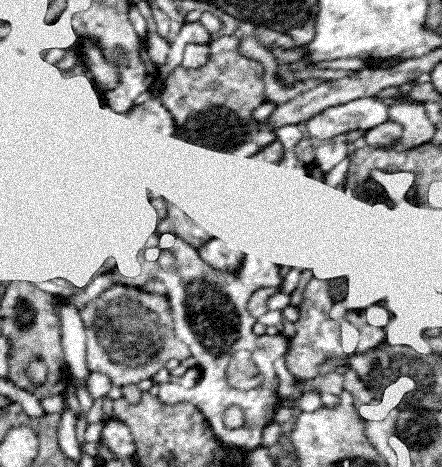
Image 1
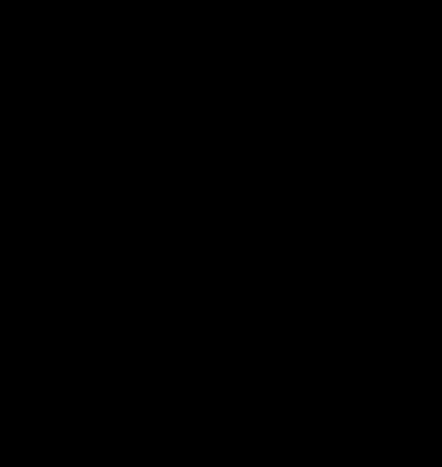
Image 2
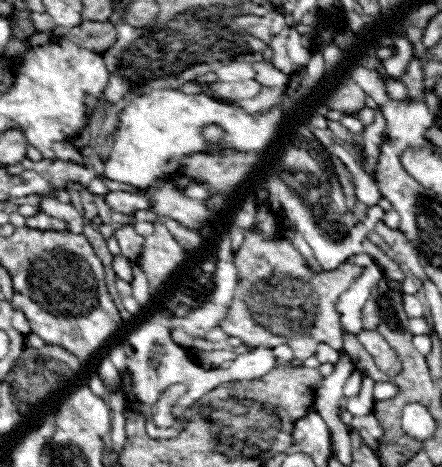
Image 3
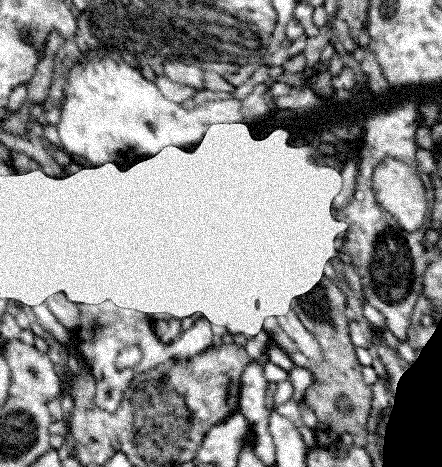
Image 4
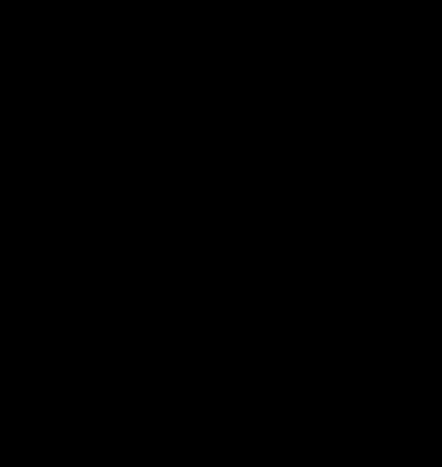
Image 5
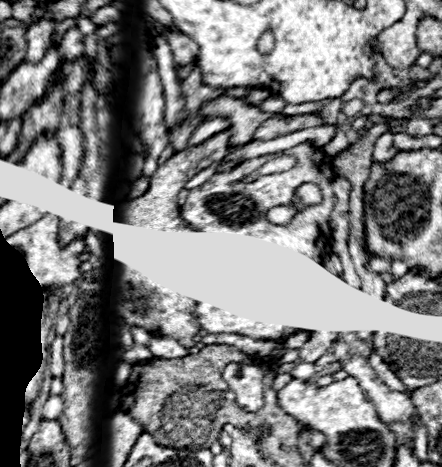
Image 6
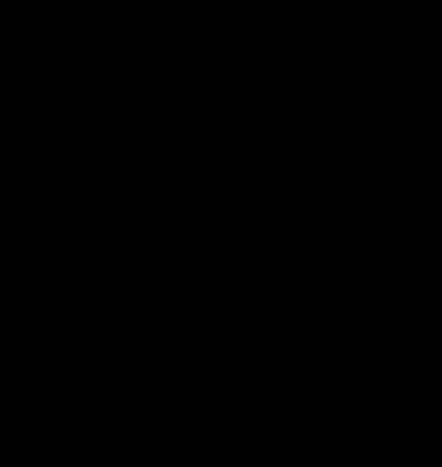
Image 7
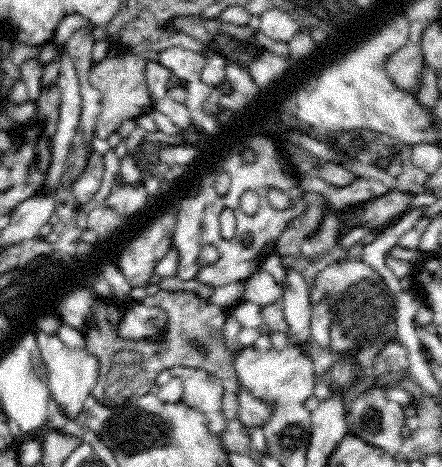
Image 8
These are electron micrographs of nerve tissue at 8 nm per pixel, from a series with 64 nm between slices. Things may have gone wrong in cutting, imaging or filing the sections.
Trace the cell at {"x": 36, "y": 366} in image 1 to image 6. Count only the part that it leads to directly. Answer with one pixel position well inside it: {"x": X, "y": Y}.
{"x": 137, "y": 279}

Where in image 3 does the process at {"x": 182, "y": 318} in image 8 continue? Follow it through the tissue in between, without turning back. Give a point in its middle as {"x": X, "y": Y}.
{"x": 244, "y": 421}

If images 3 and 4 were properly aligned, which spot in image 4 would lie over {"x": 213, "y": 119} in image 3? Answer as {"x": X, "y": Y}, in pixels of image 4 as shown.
{"x": 156, "y": 114}

